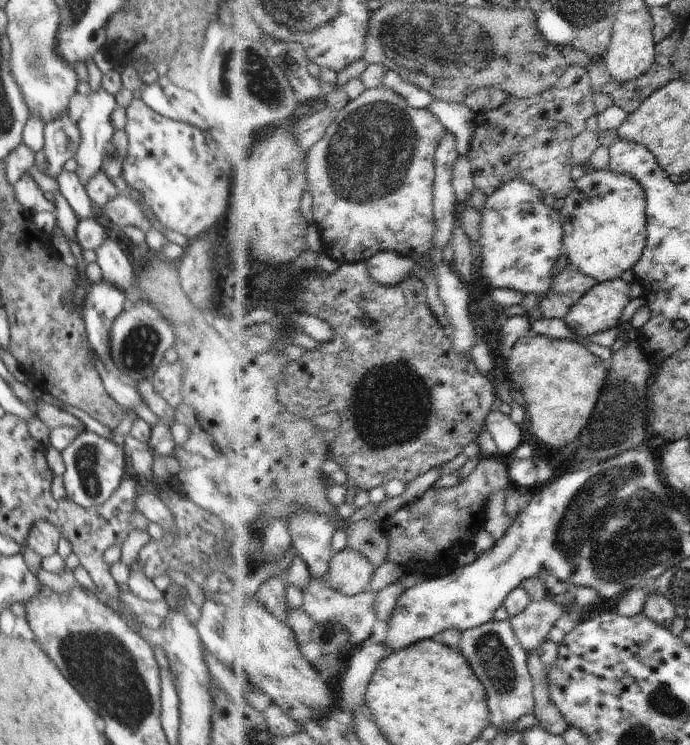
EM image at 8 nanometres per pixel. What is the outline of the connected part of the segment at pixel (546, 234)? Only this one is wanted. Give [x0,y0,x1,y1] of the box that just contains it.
[479,180,566,301]

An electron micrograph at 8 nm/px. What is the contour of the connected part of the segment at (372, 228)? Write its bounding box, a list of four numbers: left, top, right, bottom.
[308,85,448,264]

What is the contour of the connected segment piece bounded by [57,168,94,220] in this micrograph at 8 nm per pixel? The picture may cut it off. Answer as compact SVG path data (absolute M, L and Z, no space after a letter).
M62 168L57 181L62 196L68 200L70 208L74 210L78 219L81 220L94 215L91 200L88 198L84 185L80 182L76 172Z

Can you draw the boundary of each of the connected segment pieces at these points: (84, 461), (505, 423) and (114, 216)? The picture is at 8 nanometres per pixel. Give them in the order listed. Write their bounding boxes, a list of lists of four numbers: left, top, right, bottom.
[[61,431,127,508],[485,410,522,459],[102,193,154,231]]

